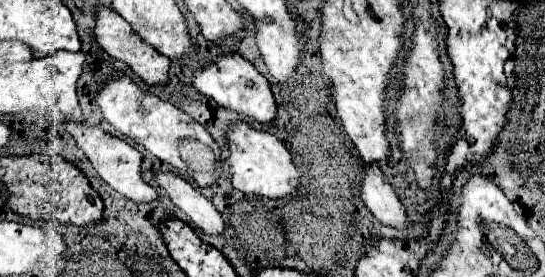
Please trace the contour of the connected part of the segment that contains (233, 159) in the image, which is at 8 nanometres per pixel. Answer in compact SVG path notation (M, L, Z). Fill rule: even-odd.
M239 121L233 123L227 129L227 139L229 139L229 165L231 165L231 181L233 187L249 193L249 195L259 195L267 199L283 199L299 191L301 185L301 173L295 167L293 159L289 157L289 149L271 133L253 129L249 123Z

